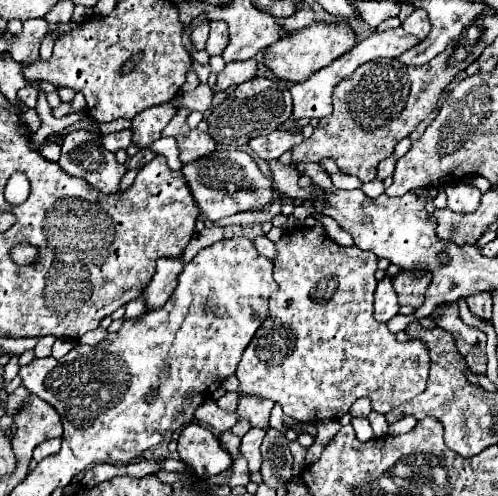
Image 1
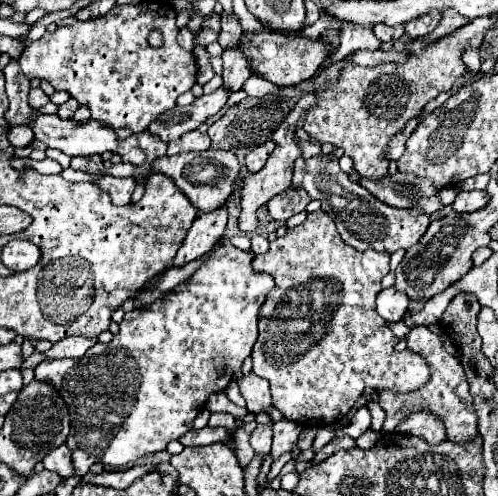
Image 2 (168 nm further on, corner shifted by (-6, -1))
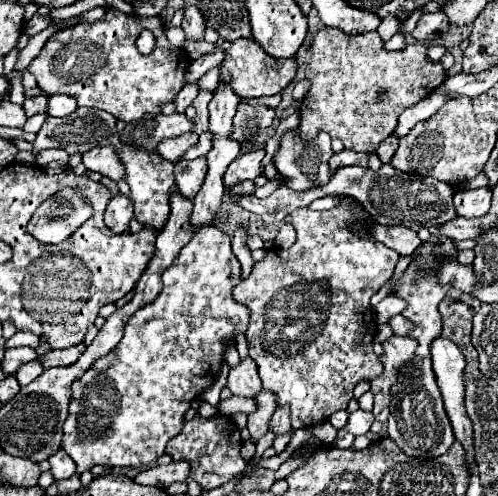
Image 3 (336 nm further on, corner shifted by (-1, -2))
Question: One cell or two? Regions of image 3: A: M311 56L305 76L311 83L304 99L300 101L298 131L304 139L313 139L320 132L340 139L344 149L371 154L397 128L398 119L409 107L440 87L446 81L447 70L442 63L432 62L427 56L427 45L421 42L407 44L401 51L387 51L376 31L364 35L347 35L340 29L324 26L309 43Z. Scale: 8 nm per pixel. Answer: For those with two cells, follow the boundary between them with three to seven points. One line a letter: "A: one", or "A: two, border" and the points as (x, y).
A: one

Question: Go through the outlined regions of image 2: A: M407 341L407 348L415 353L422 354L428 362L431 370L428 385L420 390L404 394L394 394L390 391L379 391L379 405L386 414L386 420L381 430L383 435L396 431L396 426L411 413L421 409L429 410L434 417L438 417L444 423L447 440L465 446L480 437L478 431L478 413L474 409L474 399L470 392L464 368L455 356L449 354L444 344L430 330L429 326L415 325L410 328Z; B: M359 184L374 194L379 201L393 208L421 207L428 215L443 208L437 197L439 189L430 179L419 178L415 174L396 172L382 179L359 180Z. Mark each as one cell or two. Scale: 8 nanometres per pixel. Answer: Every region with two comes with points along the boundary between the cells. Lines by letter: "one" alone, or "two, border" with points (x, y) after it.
A: one
B: one

